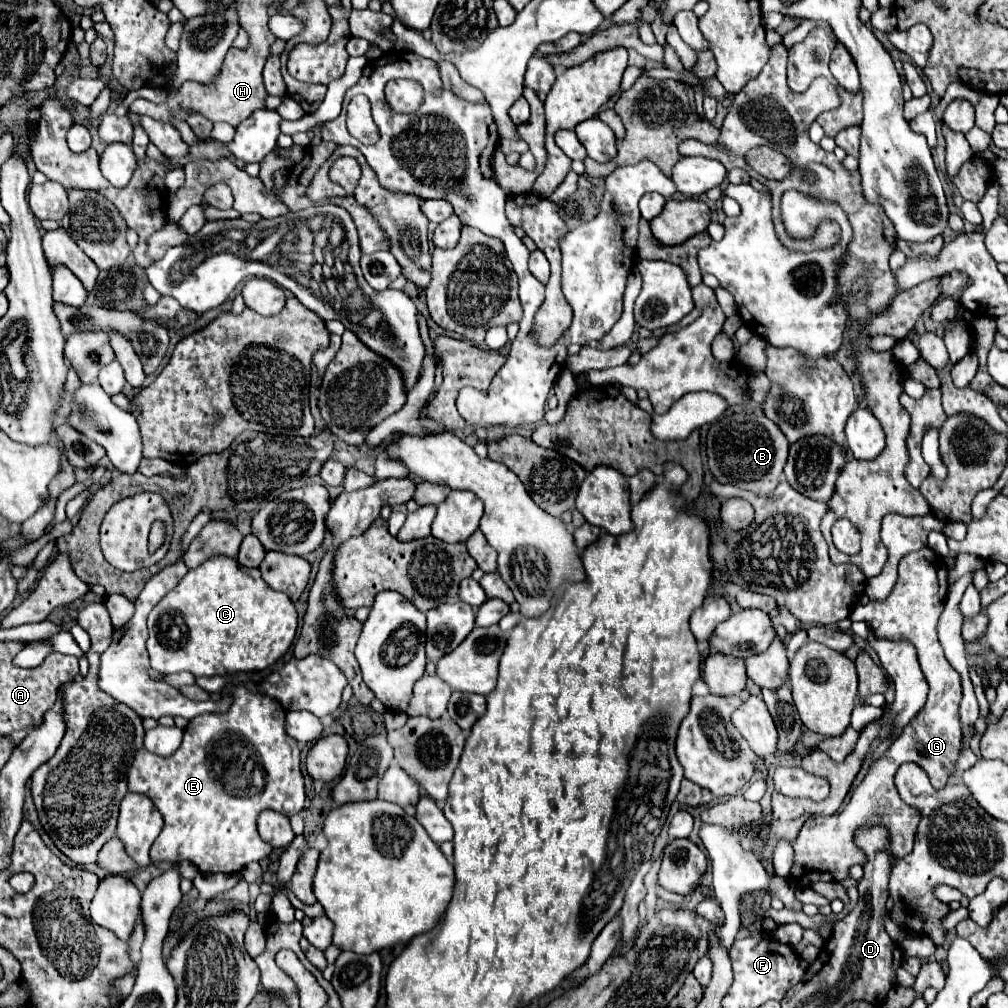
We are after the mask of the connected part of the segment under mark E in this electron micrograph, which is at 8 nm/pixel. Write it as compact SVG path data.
M243 684L233 688L233 704L231 704L229 712L225 712L225 714L201 714L201 716L189 720L187 728L183 732L183 742L173 756L163 758L163 756L151 754L145 748L141 748L137 752L137 756L133 758L133 764L127 772L127 786L129 786L129 792L141 792L141 794L149 796L153 800L153 804L157 806L157 810L163 814L163 820L165 820L165 826L163 826L161 834L157 836L157 840L151 846L151 860L153 862L183 862L183 860L189 860L191 864L195 864L201 870L201 874L209 874L209 872L211 874L217 874L217 872L235 874L245 864L259 862L259 860L267 858L271 854L271 846L261 840L261 836L257 832L257 826L255 826L255 820L257 820L259 812L263 808L271 808L271 810L277 810L285 816L293 816L293 814L299 814L305 806L305 784L303 784L303 774L299 770L299 748L297 748L297 742L285 732L285 708L271 696L249 692Z

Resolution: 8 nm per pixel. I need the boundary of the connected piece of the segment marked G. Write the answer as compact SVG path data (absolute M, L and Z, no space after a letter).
M933 550L905 554L899 562L899 580L891 596L885 602L855 606L849 616L853 622L869 624L869 628L879 638L907 638L917 648L919 664L929 684L929 694L921 712L909 722L909 726L903 728L903 732L893 740L885 754L871 764L869 774L855 788L845 810L833 816L813 816L803 824L797 840L793 842L793 864L799 864L805 872L819 872L819 880L843 882L849 878L851 866L865 864L865 854L855 846L853 832L857 832L857 828L861 828L869 816L883 816L881 820L885 820L885 828L889 828L889 852L893 852L893 858L907 856L913 850L913 838L921 814L917 808L911 808L899 798L899 792L893 784L893 776L903 762L915 762L921 766L927 772L933 788L943 788L949 782L949 774L953 772L953 764L961 748L961 724L957 716L961 702L961 678L945 660L943 648L937 640L937 620L943 612L947 596L945 574L947 566L943 558Z

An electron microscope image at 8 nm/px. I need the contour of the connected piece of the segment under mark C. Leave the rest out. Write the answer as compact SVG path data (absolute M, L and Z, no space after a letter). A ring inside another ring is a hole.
M213 556L183 576L177 588L151 610L147 626L147 650L153 670L163 674L187 670L193 676L229 676L233 672L265 670L273 666L289 650L295 638L297 612L289 596L275 592L265 584L259 568L245 568L237 564L235 558Z

